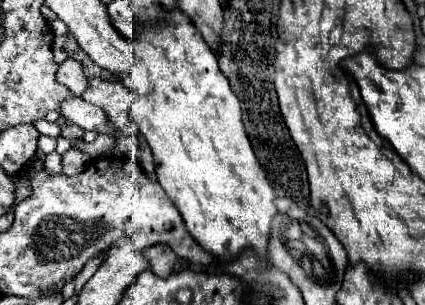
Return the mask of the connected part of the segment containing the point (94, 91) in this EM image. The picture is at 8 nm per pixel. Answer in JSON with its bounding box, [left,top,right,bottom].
[82,76,136,134]

